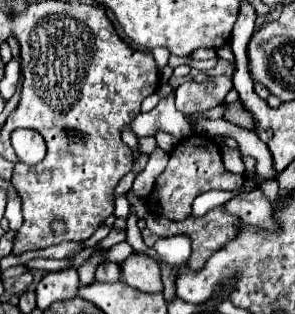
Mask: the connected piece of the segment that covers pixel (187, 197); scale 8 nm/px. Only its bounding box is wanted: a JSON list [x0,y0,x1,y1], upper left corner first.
[147,134,245,222]

